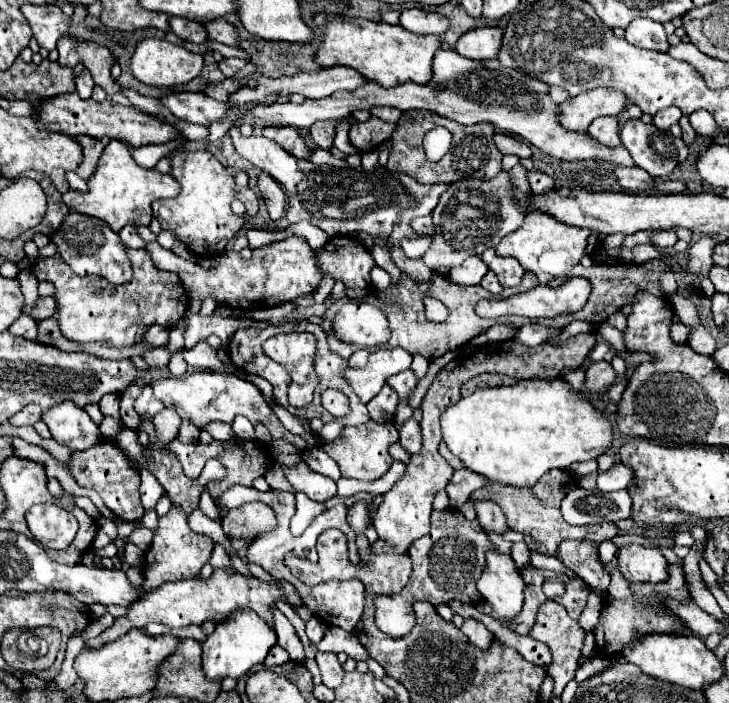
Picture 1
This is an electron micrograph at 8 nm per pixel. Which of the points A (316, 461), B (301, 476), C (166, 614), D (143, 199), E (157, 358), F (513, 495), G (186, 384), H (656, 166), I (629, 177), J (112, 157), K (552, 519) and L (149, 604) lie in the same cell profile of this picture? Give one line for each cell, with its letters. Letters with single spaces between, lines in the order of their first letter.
A
B
C L
D J
E
F K
G
H
I

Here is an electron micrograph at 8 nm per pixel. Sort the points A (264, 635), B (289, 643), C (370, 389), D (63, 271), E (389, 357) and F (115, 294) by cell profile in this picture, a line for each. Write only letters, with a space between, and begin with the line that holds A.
A
B
C E
D F

